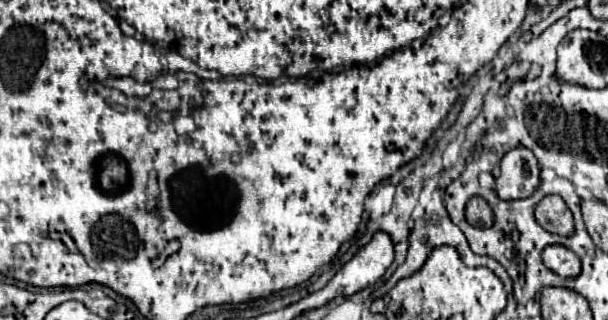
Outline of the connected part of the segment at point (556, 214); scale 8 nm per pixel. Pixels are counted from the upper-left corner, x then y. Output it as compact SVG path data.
M557 195L545 197L539 203L539 207L535 211L535 217L537 217L537 223L543 229L547 229L549 233L569 237L575 231L575 227L573 227L573 213L565 205L565 201L561 197L557 197Z

